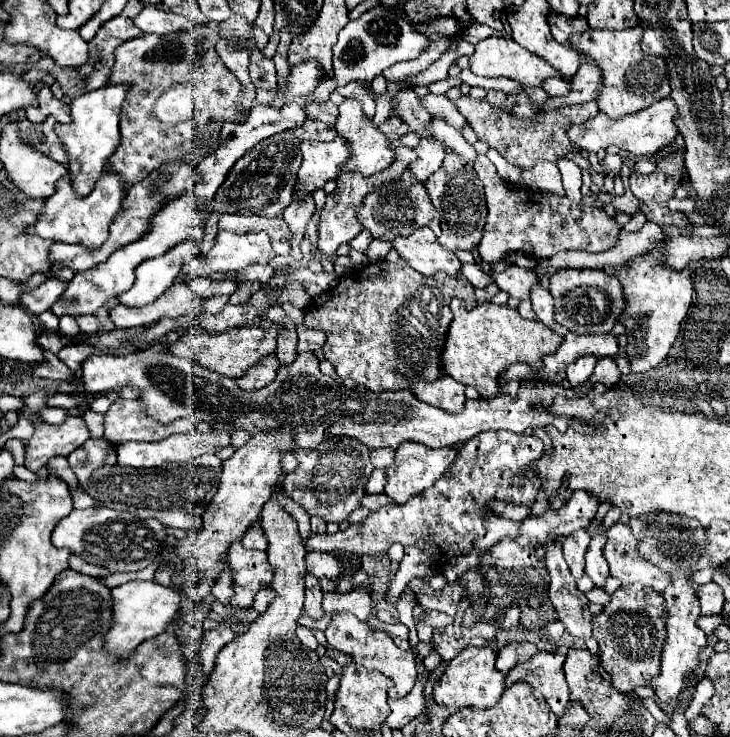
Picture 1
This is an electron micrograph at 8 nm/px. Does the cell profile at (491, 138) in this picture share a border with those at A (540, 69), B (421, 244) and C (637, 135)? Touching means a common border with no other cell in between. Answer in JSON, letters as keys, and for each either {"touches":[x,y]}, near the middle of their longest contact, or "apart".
{"A":"apart","B":"apart","C":{"touches":[577,124]}}

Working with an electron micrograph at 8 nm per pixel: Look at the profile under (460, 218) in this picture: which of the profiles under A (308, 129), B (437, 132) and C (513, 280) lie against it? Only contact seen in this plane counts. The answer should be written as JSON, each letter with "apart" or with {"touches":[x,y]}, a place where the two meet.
{"A":"apart","B":{"touches":[461,157]},"C":"apart"}

